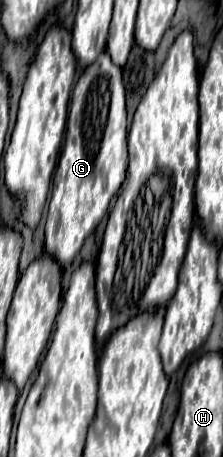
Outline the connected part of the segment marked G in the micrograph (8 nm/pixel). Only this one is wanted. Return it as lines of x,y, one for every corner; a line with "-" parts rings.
107,53
83,71
71,91
71,105
67,117
67,131
63,149
59,155
57,169
53,173
49,213
45,223
45,251
57,259
59,265
69,265
79,253
83,239
93,233
103,215
107,213
109,201
119,191
127,169
127,111
125,111
125,85
121,67
117,67

